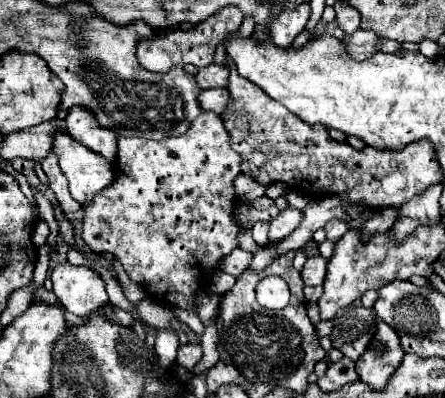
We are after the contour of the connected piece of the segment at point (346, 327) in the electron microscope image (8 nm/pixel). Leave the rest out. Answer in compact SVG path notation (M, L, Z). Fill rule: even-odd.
M350 306L334 318L334 330L330 334L332 346L346 358L358 360L368 348L376 332L376 314L372 308Z

